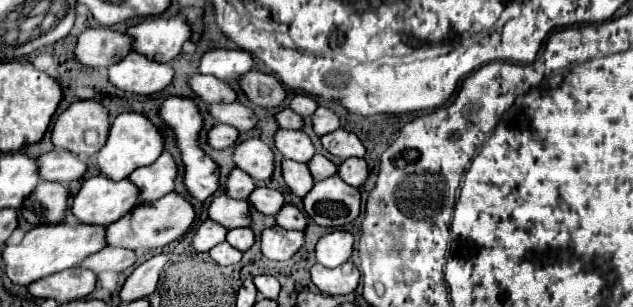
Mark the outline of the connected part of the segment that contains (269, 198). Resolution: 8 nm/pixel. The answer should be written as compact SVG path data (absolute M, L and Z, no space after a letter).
M257 187L251 195L249 195L249 203L265 213L265 215L277 215L277 211L281 211L281 207L285 205L285 197L281 191L277 189L269 189L269 187Z

